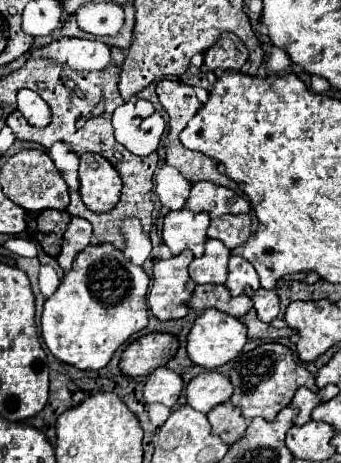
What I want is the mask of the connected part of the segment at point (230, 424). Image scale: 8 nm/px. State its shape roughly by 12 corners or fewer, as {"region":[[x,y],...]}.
{"region":[[230,401],[208,413],[214,435],[228,445],[242,439],[248,421]]}

